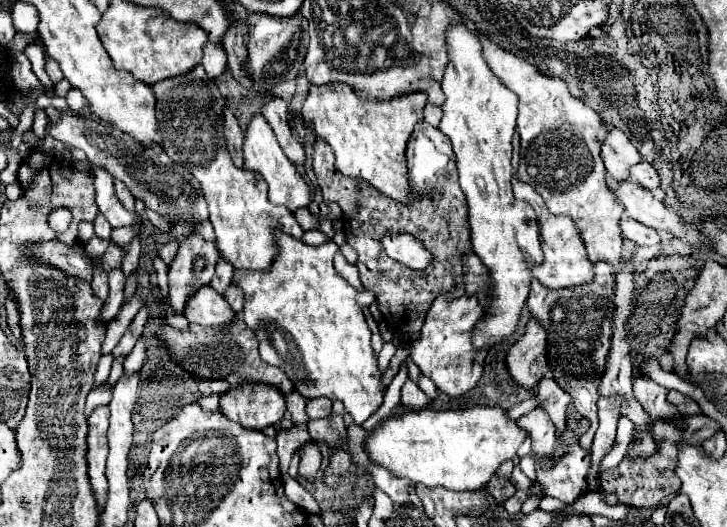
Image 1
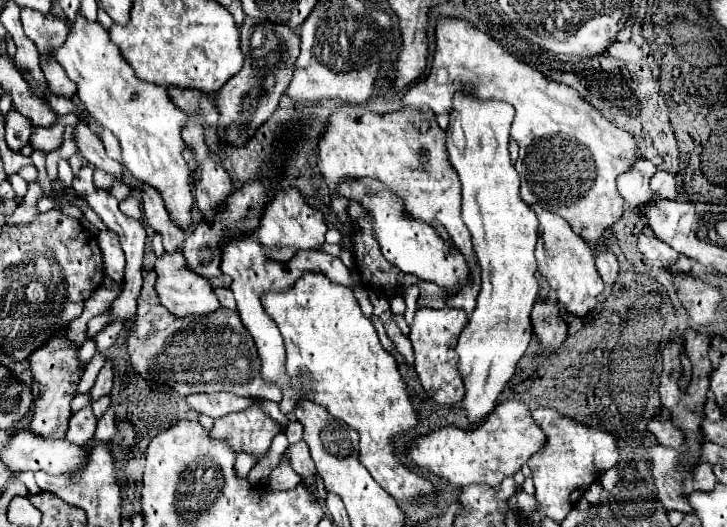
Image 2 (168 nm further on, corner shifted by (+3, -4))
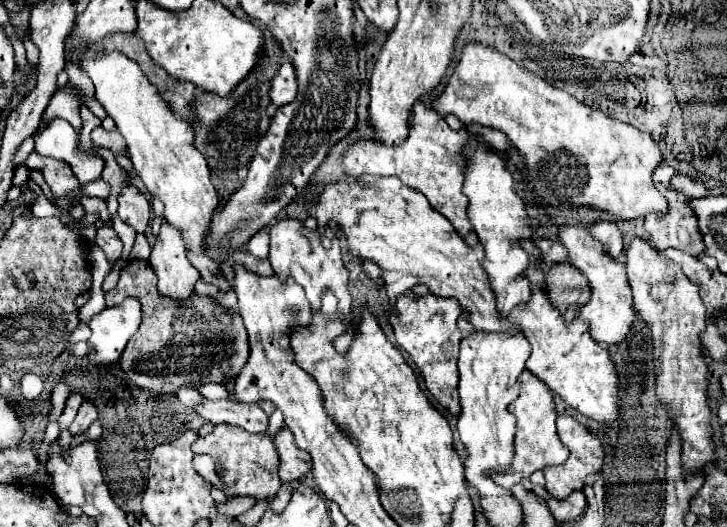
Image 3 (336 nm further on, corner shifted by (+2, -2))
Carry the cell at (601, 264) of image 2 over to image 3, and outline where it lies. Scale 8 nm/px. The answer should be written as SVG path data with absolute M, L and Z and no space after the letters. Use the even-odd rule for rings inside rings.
M599 219L599 221L595 221L595 223L589 227L589 233L605 245L605 251L607 251L611 257L619 259L619 255L621 255L621 251L623 251L623 235L621 235L619 227L615 225L615 221Z

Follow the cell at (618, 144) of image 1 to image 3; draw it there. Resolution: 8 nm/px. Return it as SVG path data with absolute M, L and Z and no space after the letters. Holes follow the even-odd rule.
M663 163L663 167L657 167L657 171L655 171L655 175L653 175L653 179L655 179L655 187L657 187L657 191L669 201L669 207L671 207L671 211L667 213L667 215L655 215L655 213L651 213L651 215L647 215L645 217L645 229L647 229L647 233L649 233L649 239L651 239L651 243L661 251L661 249L667 249L667 247L673 247L673 249L681 249L681 251L685 251L685 253L689 253L689 255L693 255L693 257L699 257L703 251L705 251L705 245L703 245L703 239L701 239L701 233L699 233L699 227L697 227L697 215L695 215L695 211L691 209L691 205L687 205L689 203L689 197L683 197L681 193L677 193L673 187L671 187L671 179L677 175L677 171L673 169L673 167L669 167L669 165L665 165Z

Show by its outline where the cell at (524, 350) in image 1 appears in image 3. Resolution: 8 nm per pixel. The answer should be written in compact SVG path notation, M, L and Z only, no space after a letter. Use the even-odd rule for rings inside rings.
M571 263L551 265L547 273L547 289L549 299L559 307L565 319L573 319L579 313L579 307L591 297L587 277L577 267L571 267Z

